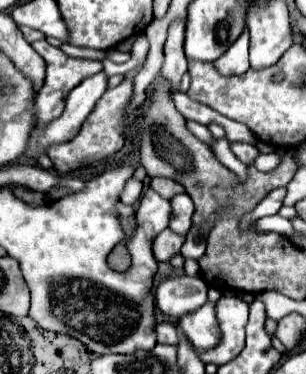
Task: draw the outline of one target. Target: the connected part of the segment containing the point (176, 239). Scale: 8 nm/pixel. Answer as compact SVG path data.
M164 229L152 241L152 253L154 253L156 261L168 261L172 255L176 255L180 251L182 243L184 243L182 235L176 235L170 229Z

